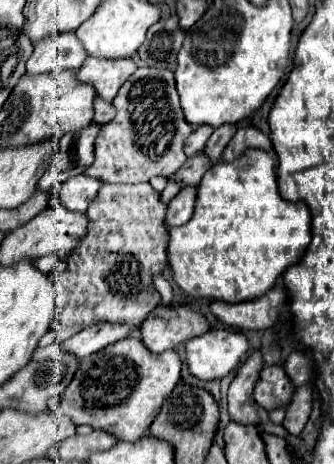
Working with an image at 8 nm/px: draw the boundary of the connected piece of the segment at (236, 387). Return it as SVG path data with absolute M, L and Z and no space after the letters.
M255 352L237 372L229 386L229 416L239 424L259 424L263 432L286 437L288 432L283 426L275 426L267 412L253 400L253 386L257 382L259 370L263 368L261 352Z

